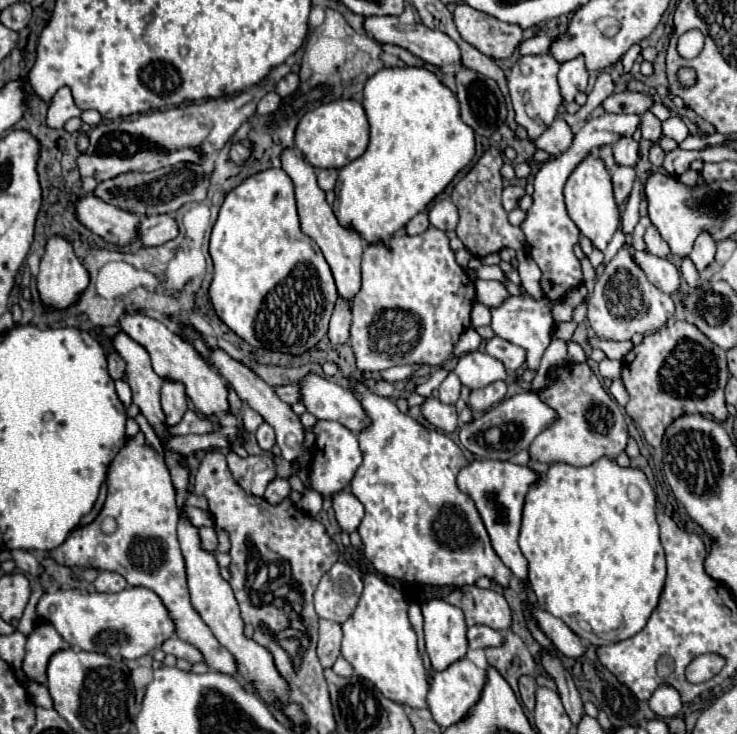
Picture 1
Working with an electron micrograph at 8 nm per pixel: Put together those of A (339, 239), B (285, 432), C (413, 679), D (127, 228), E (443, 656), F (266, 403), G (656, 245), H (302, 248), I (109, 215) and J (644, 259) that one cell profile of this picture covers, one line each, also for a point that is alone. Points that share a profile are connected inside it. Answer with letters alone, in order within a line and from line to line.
A
B F
C
D I
E
G
H
J

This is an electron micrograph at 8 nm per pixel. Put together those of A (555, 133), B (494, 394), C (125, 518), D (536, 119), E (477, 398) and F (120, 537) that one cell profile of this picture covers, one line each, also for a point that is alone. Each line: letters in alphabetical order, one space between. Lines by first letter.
A
B E
C F
D

